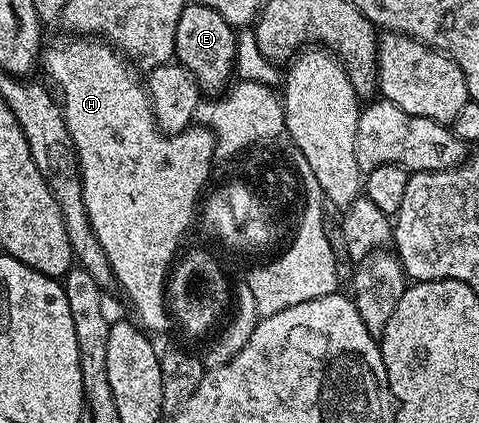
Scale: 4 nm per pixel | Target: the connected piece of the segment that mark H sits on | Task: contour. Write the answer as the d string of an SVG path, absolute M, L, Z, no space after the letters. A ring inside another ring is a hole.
M100 37L64 38L68 39L47 40L42 71L44 67L47 82L58 92L66 129L76 150L88 220L102 253L106 253L106 261L110 261L115 286L124 290L129 305L136 310L135 322L148 333L167 332L170 312L166 306L166 280L170 264L177 258L176 246L191 225L192 214L197 214L200 190L212 171L212 159L217 158L216 139L208 128L199 125L190 125L173 135L161 131L141 72L121 52Z

